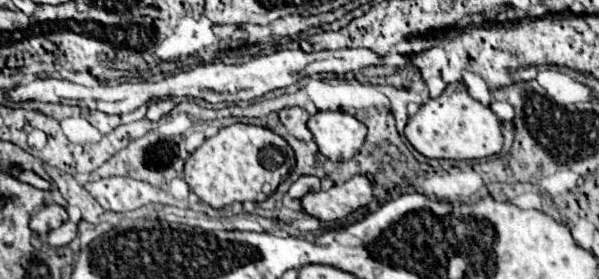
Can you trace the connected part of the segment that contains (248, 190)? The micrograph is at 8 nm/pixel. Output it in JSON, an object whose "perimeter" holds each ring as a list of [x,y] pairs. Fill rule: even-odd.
{"perimeter":[[[233,124],[227,128],[221,128],[215,136],[207,138],[185,162],[185,182],[189,184],[189,188],[209,206],[213,208],[223,208],[227,204],[233,202],[263,202],[267,196],[261,192],[263,184],[271,184],[271,188],[275,190],[283,180],[289,178],[289,172],[295,166],[295,156],[289,148],[289,144],[277,136],[275,132],[267,130],[267,128],[259,128],[259,126],[251,126],[251,124]]]}

